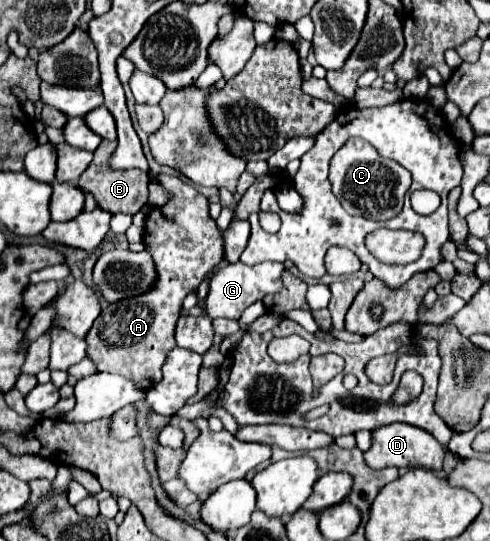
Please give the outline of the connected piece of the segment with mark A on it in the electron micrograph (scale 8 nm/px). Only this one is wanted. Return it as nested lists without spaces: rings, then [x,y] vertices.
[[[160,175],[160,183],[172,193],[172,201],[166,203],[164,207],[154,207],[150,211],[146,219],[146,237],[144,237],[146,251],[154,257],[154,263],[158,267],[158,287],[154,287],[154,291],[148,291],[146,295],[138,295],[134,299],[124,299],[122,303],[106,305],[86,335],[88,357],[96,363],[98,371],[116,373],[134,379],[138,387],[142,387],[144,391],[154,387],[154,383],[162,379],[162,365],[166,361],[166,355],[176,345],[174,329],[180,317],[180,307],[184,297],[202,283],[202,279],[208,275],[208,271],[214,265],[222,261],[222,233],[218,231],[216,223],[208,215],[208,205],[210,205],[208,199],[202,193],[198,193],[192,185],[180,181],[178,177]]]

